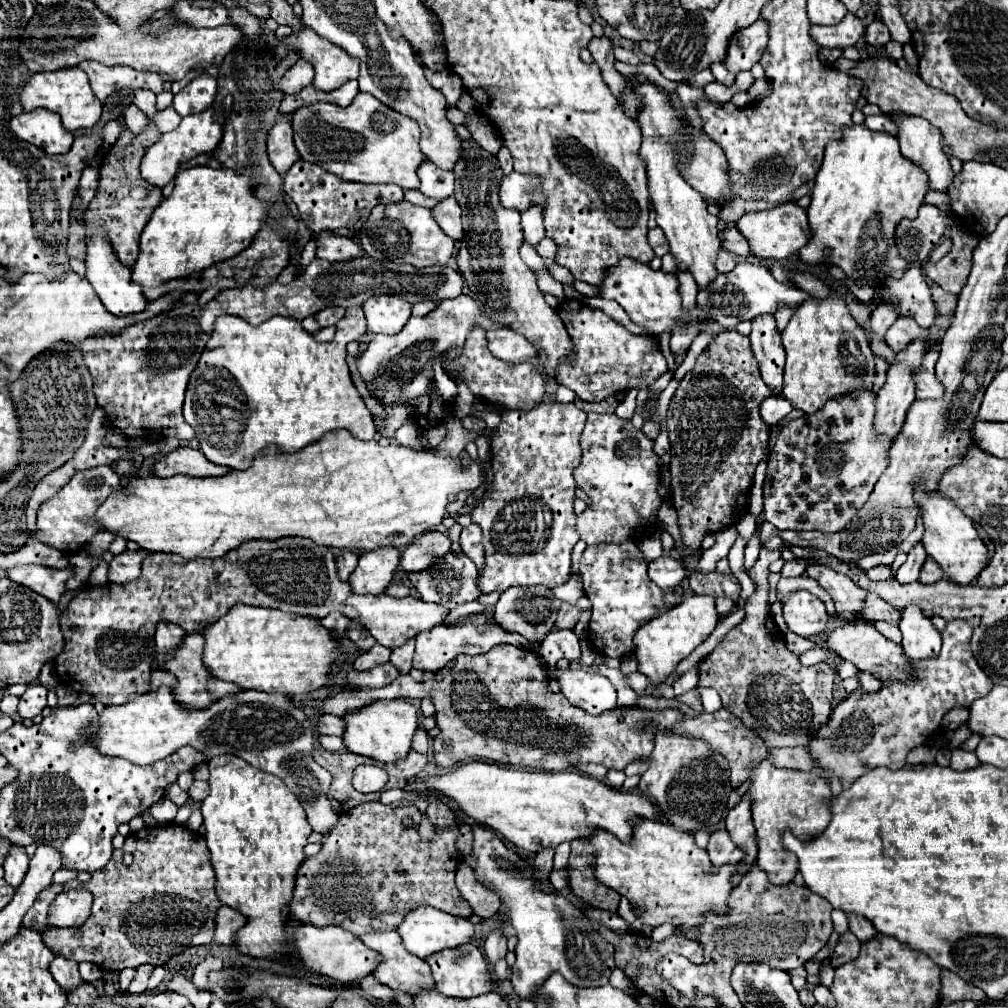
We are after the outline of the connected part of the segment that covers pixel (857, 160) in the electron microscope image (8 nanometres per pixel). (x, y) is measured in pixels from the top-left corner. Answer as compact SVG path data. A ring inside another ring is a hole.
M864 124L844 126L842 138L834 140L826 146L824 162L816 174L816 184L812 188L812 202L808 206L808 220L812 228L810 242L800 248L798 256L806 264L818 264L828 260L830 264L840 266L848 276L848 290L862 302L870 304L874 298L876 284L882 282L886 276L900 278L908 268L908 262L898 256L894 244L894 228L900 218L916 218L920 204L928 192L928 174L920 170L914 162L904 158L898 150L898 142L888 132L874 132ZM874 216L878 216L882 228L874 228Z

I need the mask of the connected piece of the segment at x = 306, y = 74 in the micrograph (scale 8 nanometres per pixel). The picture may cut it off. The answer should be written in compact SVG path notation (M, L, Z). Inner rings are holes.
M296 62L292 68L286 70L286 74L280 78L280 90L282 94L296 94L304 86L308 86L314 78L314 70L308 62Z

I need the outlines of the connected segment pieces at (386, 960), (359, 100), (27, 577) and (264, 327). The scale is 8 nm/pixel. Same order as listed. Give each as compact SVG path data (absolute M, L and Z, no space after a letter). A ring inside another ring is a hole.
M384 930L384 932L366 932L358 936L368 948L380 952L382 962L376 966L372 976L378 982L384 982L386 986L394 990L402 990L406 994L416 994L424 988L434 988L434 980L430 974L430 968L424 960L410 954L398 936L396 930Z
M360 92L346 108L332 102L304 106L292 116L294 144L300 158L316 162L342 180L362 184L398 184L400 188L418 188L416 170L426 160L420 150L420 128L408 116L384 106L372 94Z
M71 565L63 570L54 570L46 566L20 566L10 568L8 578L58 604L60 596L66 592L66 580L72 576L72 570Z
M361 306L346 311L344 320L338 322L332 342L318 342L296 318L286 316L272 316L256 328L240 316L226 314L216 320L214 332L188 382L184 402L184 420L194 428L200 450L210 462L246 470L254 456L266 446L276 446L278 452L296 452L320 440L324 434L342 428L350 430L360 440L374 438L376 428L372 414L350 380L346 364L346 344L358 340L366 332L366 319Z

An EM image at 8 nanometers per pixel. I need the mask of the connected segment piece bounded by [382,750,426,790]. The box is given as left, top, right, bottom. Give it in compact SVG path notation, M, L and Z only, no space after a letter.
M412 750L412 754L408 754L402 760L396 760L396 762L390 762L390 764L382 764L382 768L388 772L388 778L390 778L386 790L404 788L408 778L416 776L424 766L426 766L426 756L422 756L422 754L414 752L414 750Z

